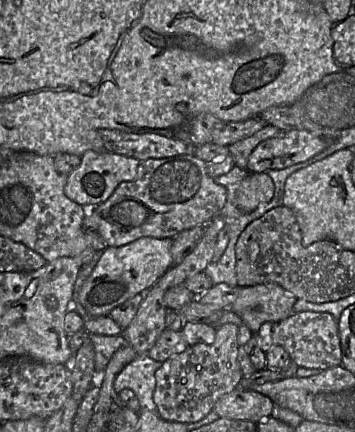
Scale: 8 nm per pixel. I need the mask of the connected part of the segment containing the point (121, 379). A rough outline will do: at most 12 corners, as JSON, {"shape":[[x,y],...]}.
{"shape":[[142,355],[117,375],[117,393],[132,389],[140,413],[158,413],[153,395],[162,362]]}

